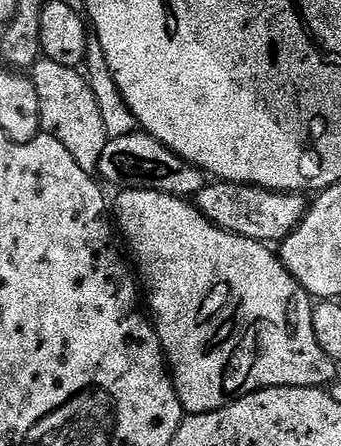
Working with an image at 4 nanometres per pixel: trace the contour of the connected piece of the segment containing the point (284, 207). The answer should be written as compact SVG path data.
M214 180L197 194L196 205L214 226L257 242L278 244L302 223L308 209L307 199L302 198L305 197L298 192L280 194L277 190L261 190L259 186L240 186Z

